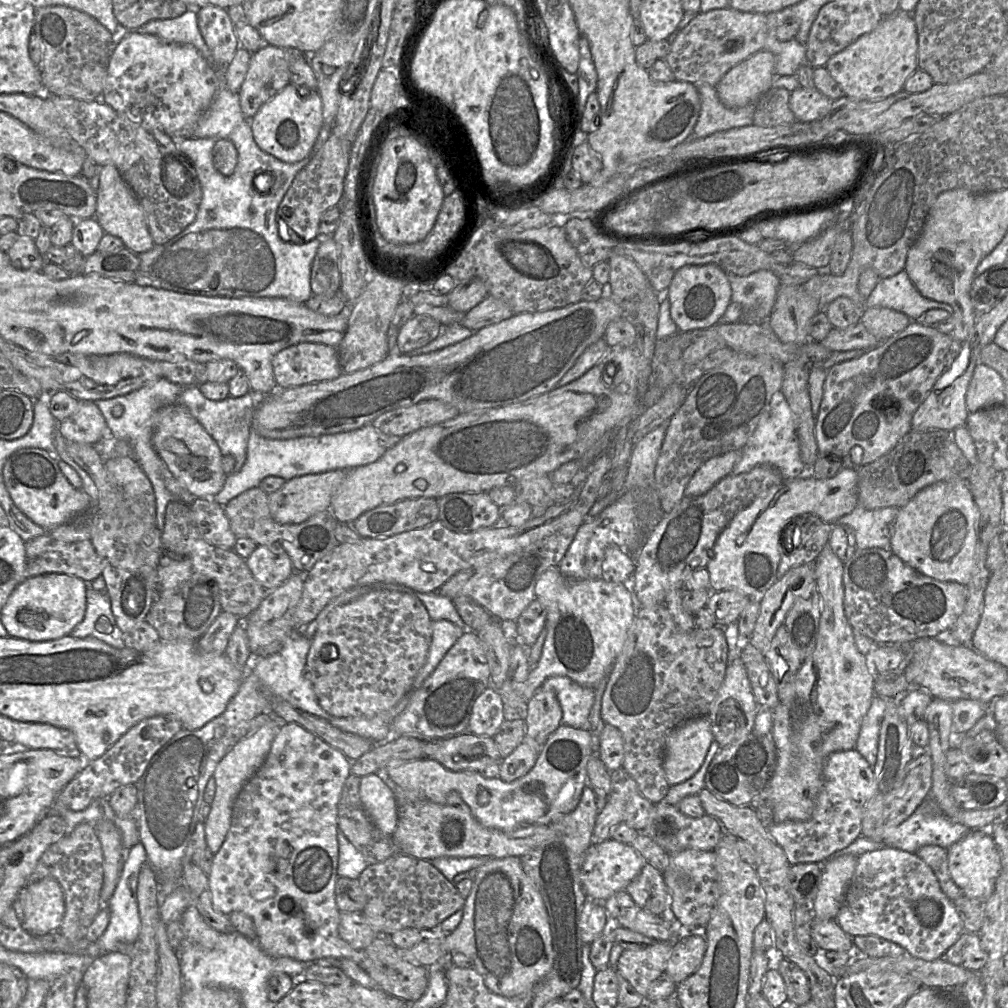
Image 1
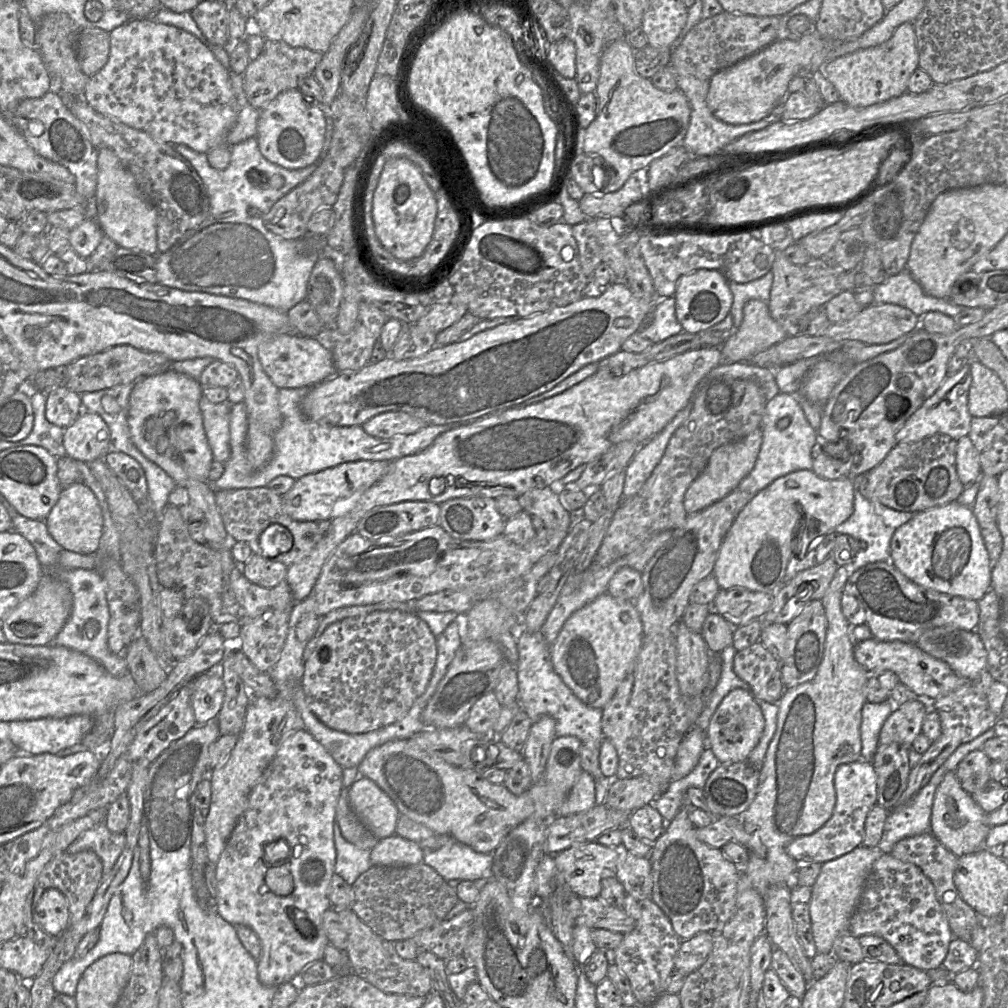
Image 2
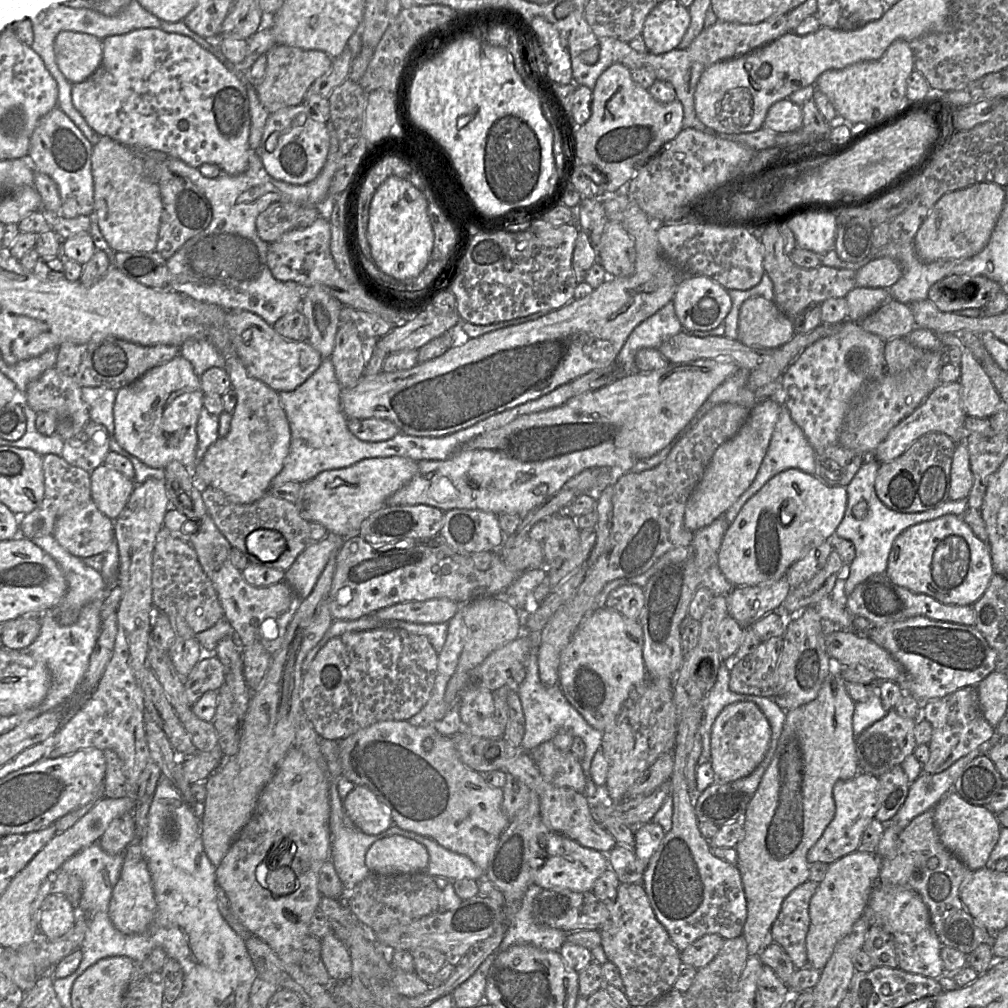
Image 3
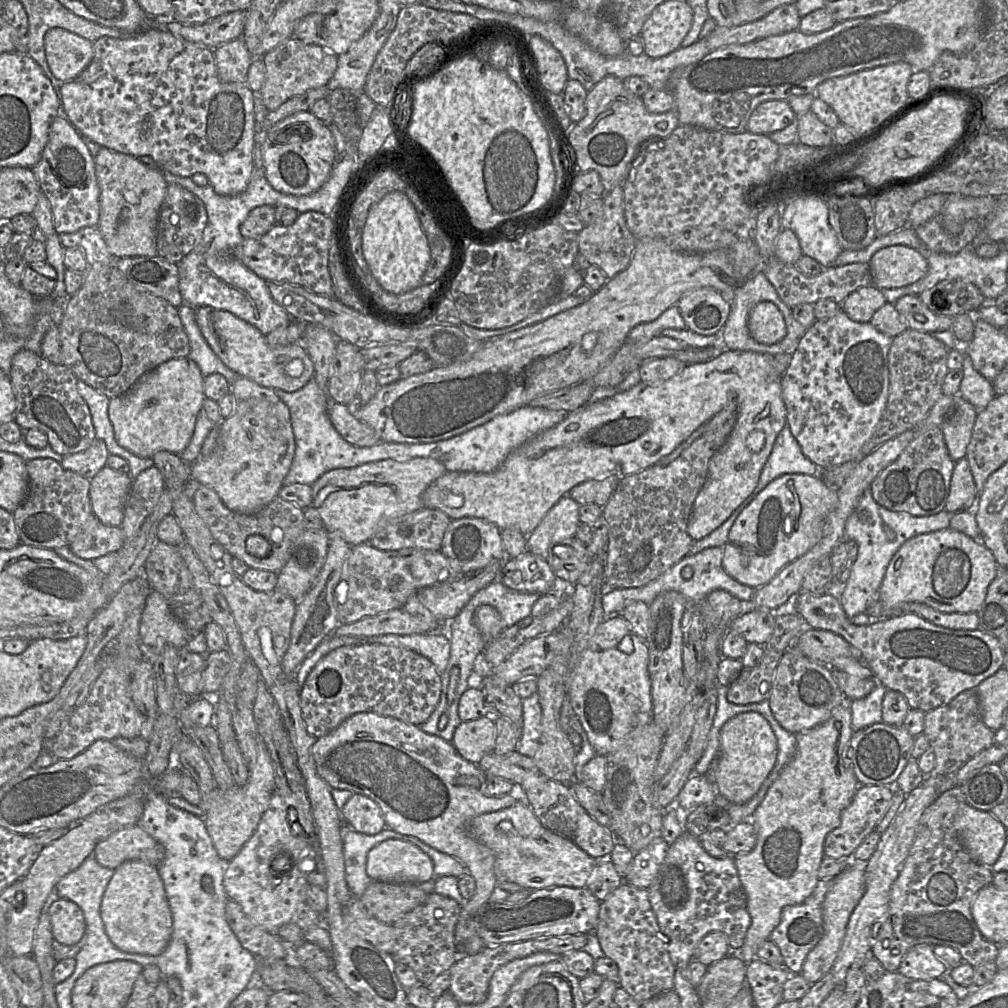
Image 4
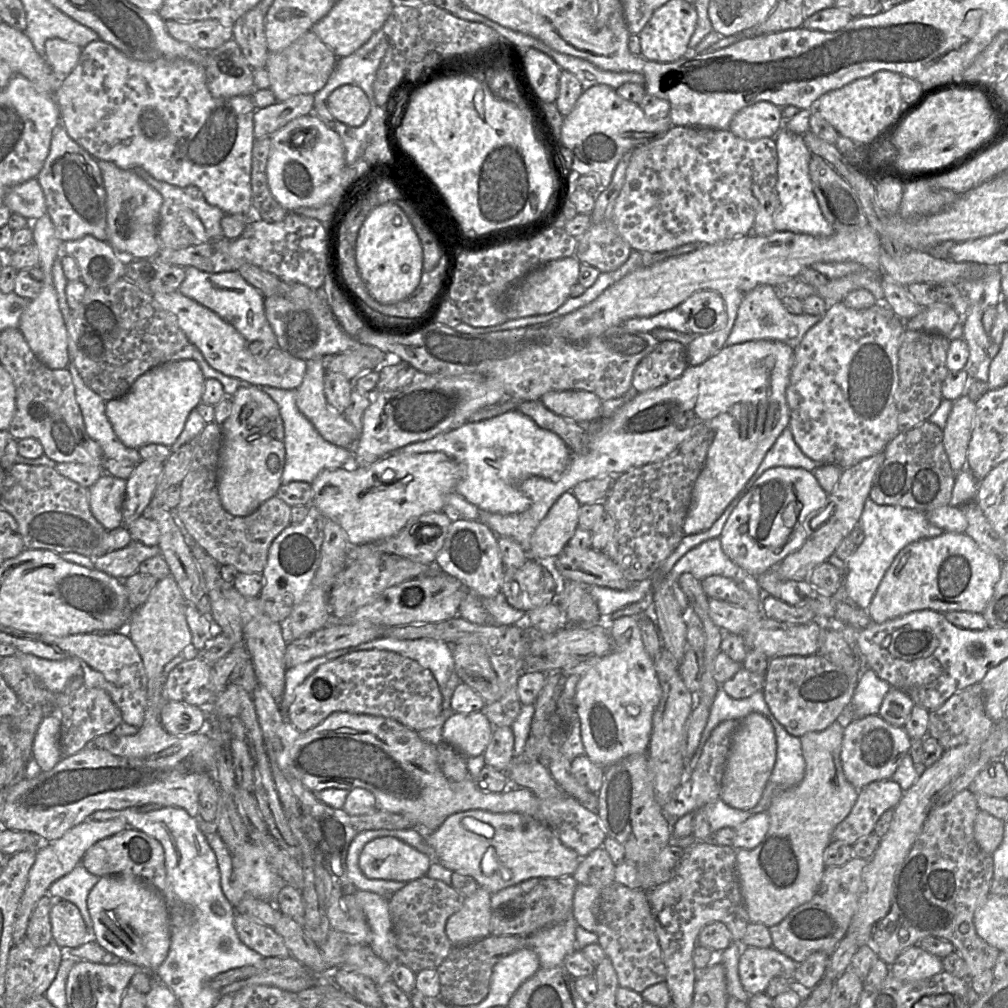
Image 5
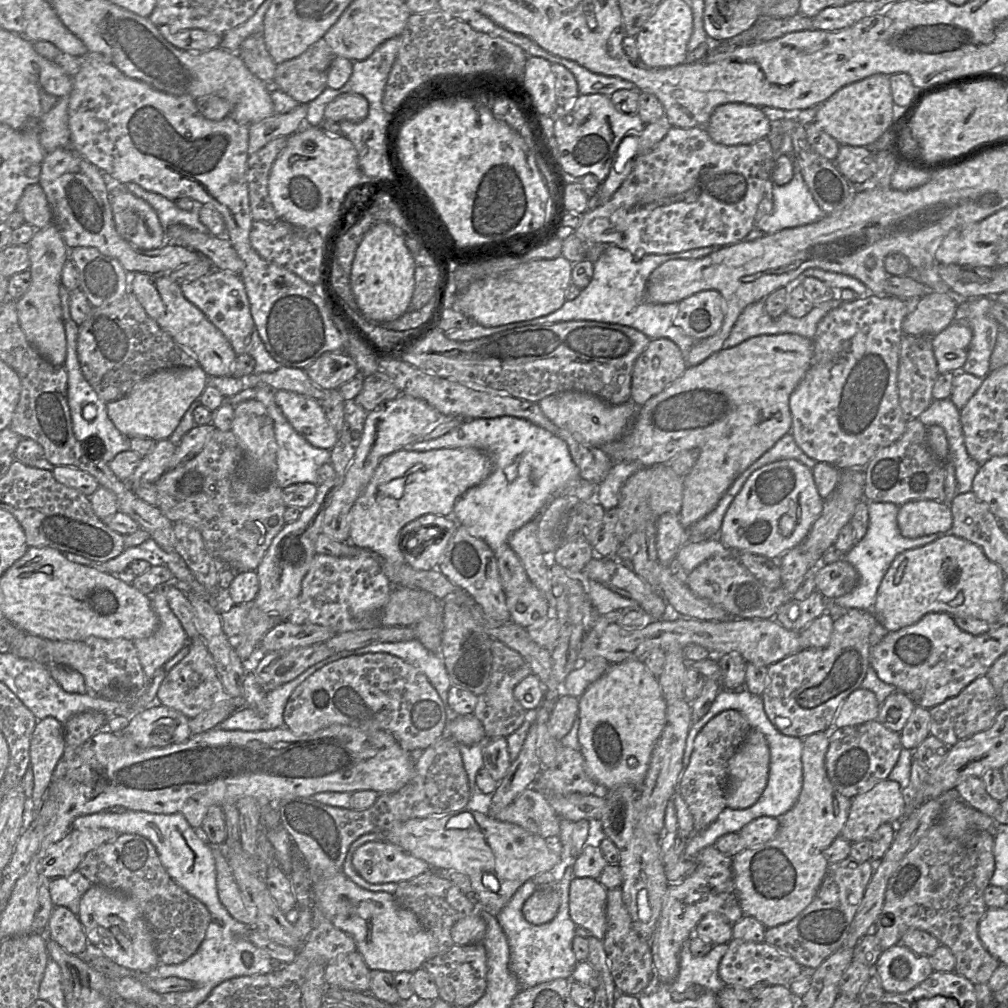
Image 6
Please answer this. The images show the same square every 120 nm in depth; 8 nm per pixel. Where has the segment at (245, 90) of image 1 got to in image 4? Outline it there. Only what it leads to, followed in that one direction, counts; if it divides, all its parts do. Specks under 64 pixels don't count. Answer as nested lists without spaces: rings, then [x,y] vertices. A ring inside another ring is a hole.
[[[296,37],[280,43],[262,56],[265,79],[260,97],[263,104],[269,111],[274,111],[295,95],[327,85],[336,70],[337,57],[319,45],[307,44]]]

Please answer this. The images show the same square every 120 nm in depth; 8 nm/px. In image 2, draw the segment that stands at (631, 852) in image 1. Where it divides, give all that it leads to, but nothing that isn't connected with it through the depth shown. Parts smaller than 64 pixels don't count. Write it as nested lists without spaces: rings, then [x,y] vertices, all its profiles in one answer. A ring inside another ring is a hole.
[[[594,840],[589,843],[576,844],[562,850],[554,855],[554,860],[558,871],[571,891],[580,898],[599,898],[602,880],[616,876],[620,848],[623,847],[608,847]]]

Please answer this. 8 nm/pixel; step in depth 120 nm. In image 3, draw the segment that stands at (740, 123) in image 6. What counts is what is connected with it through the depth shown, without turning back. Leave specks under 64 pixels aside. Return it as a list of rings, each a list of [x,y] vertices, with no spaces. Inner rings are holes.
[[[785,98],[774,103],[768,110],[764,127],[777,133],[792,132],[802,127],[802,106]]]

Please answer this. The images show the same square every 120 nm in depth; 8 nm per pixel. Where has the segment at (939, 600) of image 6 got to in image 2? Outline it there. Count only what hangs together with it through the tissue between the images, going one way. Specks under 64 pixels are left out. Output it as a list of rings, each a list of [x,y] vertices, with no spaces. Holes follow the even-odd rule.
[[[958,501],[915,513],[911,520],[895,530],[890,541],[890,554],[890,561],[892,564],[909,580],[922,587],[935,590],[950,596],[959,596],[975,601],[979,601],[991,589],[991,561],[981,536],[980,525],[972,511],[972,508],[970,506],[960,504]]]

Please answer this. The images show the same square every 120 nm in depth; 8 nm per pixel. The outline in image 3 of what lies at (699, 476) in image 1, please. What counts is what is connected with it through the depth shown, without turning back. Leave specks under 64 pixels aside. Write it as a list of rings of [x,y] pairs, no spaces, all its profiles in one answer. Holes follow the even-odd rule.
[[[774,399],[759,400],[737,434],[715,451],[687,501],[684,523],[688,530],[695,532],[723,516],[751,486],[767,453],[781,408],[782,405]]]

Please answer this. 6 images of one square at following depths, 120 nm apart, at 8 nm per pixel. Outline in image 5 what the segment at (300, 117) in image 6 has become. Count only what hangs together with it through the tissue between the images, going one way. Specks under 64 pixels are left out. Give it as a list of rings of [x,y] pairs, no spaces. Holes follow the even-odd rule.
[[[299,94],[254,113],[254,141],[269,137],[290,121],[313,113],[314,94]]]

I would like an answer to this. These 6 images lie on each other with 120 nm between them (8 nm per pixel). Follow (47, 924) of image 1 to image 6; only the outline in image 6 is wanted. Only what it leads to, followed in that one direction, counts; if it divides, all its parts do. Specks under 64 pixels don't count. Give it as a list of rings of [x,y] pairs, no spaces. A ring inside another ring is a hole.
[[[64,906],[53,908],[46,935],[74,955],[83,953],[89,944],[79,918]]]

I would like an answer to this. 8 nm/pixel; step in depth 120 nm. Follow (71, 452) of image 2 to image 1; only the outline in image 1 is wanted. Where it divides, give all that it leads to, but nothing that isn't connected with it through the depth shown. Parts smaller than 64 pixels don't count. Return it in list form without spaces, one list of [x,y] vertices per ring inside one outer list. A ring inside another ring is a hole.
[[[80,401],[75,413],[59,422],[59,430],[66,441],[93,446],[108,434],[105,418],[92,401]]]

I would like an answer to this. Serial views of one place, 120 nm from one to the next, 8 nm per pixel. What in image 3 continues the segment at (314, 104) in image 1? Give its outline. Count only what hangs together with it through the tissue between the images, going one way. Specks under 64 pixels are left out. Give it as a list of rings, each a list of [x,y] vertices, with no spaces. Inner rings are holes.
[[[300,103],[269,114],[256,151],[272,178],[291,184],[306,184],[312,181],[324,166],[329,145],[326,124],[305,103]]]

